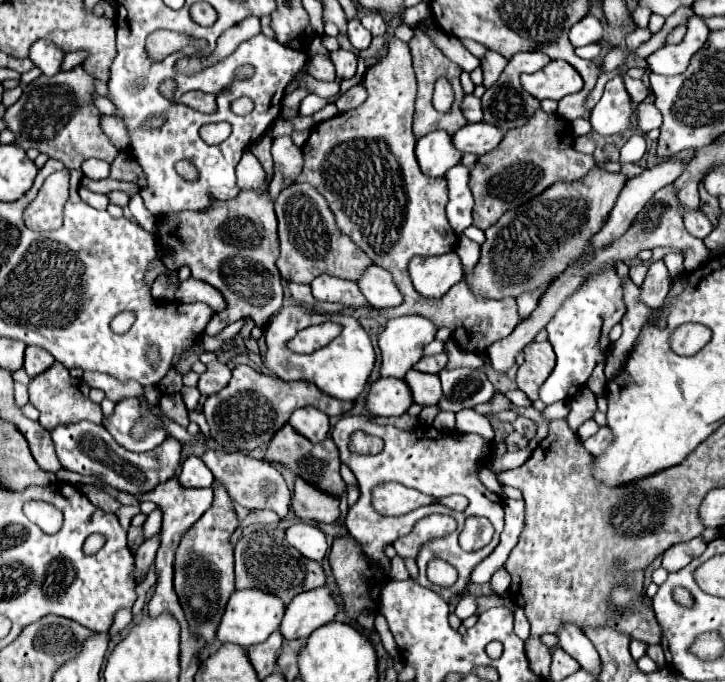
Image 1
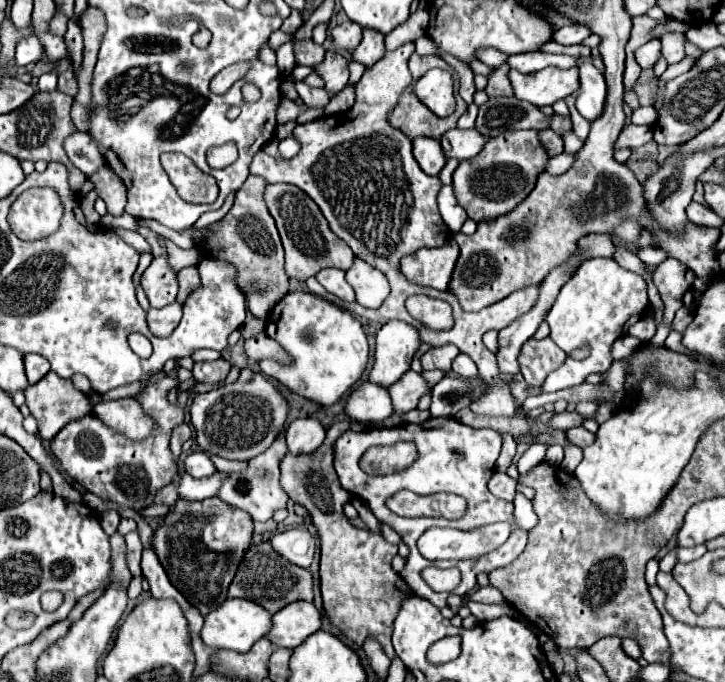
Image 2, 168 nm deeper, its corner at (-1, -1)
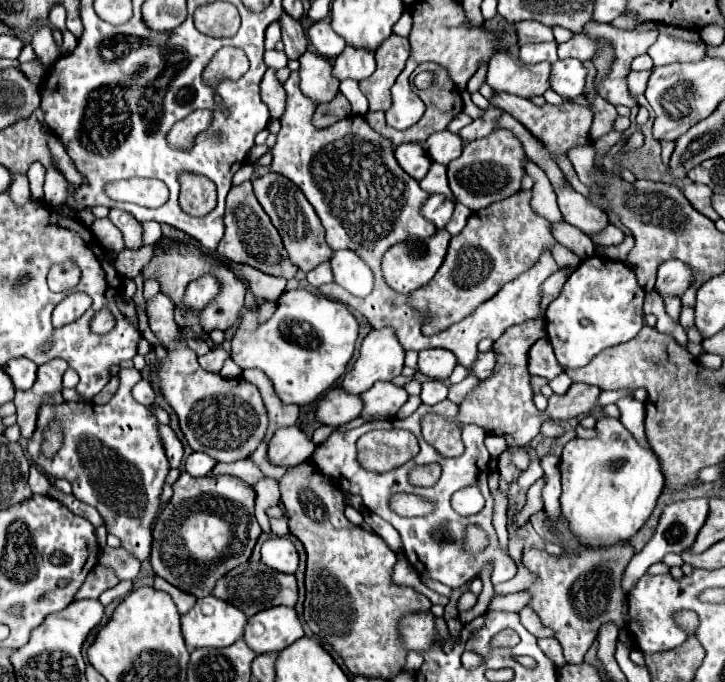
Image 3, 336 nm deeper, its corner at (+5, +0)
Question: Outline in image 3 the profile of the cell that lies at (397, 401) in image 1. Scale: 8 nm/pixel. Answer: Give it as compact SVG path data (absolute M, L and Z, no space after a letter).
M340 386L330 388L316 404L316 420L326 426L342 426L360 416L360 398L346 394Z

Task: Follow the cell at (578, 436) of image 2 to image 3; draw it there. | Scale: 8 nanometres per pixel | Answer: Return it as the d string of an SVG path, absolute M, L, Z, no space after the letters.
M546 418L546 420L542 422L540 432L542 432L546 438L560 438L560 436L564 434L564 430L562 430L558 424L554 424L552 418Z

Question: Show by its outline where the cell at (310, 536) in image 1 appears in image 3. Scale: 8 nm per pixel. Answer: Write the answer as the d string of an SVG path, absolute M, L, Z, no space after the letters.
M272 536L262 544L262 562L282 574L294 574L298 568L298 552L288 536Z

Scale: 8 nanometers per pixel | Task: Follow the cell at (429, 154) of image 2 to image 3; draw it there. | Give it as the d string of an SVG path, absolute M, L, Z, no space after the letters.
M400 144L400 146L396 146L394 156L396 156L398 164L402 166L402 170L406 174L410 174L414 180L422 180L432 164L428 160L428 156L424 156L420 144Z

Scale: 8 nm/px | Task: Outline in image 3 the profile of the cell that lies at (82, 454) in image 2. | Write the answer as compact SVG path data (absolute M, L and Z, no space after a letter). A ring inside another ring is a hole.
M122 368L120 388L104 406L94 402L44 404L38 410L36 430L28 440L26 452L52 480L68 480L72 484L72 494L102 514L108 534L120 538L122 548L134 558L146 560L150 556L152 524L162 504L162 486L170 472L170 464L160 444L156 418L148 406L142 406L130 394L136 382L140 382L140 372L136 368ZM52 418L58 418L64 426L64 446L54 460L48 460L40 452L40 440Z

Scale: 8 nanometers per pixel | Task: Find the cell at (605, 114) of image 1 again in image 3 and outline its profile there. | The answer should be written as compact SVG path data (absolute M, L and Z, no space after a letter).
M576 58L556 60L550 72L550 86L566 100L576 100L582 96L586 84L586 68Z

